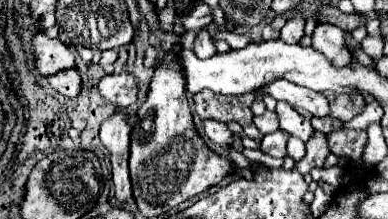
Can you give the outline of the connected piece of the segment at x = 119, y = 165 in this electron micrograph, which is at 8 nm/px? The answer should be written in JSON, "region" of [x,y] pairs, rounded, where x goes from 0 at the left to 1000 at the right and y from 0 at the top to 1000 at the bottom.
{"region":[[[307,516],[276,543],[255,589],[260,653],[281,689],[281,717],[286,717],[286,799],[291,799],[291,845],[296,845],[296,900],[307,927],[322,927],[343,900],[338,817],[332,817],[332,744],[327,744],[332,607],[338,607],[338,571],[327,562],[327,534]]]}

